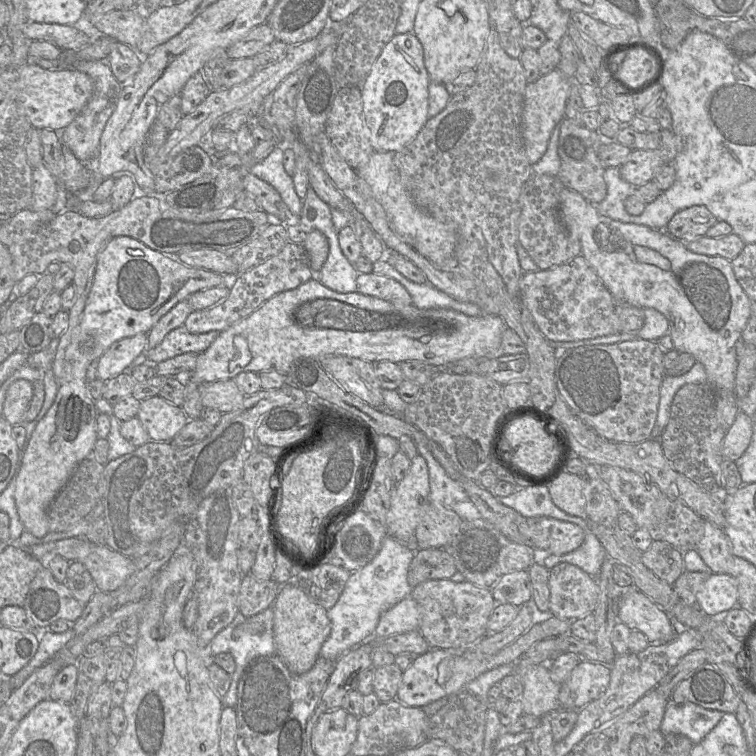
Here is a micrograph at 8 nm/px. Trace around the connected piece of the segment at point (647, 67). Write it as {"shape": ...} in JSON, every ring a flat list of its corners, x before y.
{"shape":[[642,49,623,50,620,53,625,52,626,56,618,69,615,67,617,63,611,69,615,80,636,87,655,74,657,63,649,53]]}

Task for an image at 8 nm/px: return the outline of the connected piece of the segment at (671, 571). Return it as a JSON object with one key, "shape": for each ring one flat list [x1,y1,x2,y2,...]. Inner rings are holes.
{"shape":[[654,540,640,560,655,576,673,585,685,571,682,551,663,540]]}

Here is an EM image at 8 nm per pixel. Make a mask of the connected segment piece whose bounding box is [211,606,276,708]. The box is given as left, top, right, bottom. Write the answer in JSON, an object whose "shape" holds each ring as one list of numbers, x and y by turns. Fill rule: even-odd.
{"shape":[[272,606,250,617,246,617,242,613,238,612,234,620,214,637,211,643,212,656,220,653,230,653,233,656,236,664,236,669,232,674,230,688,226,695,222,698,224,707,235,708,237,703,238,683,246,666,257,657,276,654,276,645,273,633,273,619,274,612],[240,625,248,626,246,627,246,632,243,633,240,638,235,639,233,637,234,630]]}

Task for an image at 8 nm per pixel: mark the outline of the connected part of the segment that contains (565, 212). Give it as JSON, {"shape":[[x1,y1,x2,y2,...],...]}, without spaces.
{"shape":[[564,188,559,211,567,232,579,242,581,255,616,301,653,308,666,317,674,350,690,353,704,366,707,383,715,394,717,419,729,430,739,412,734,394,736,343,751,317,752,304,734,275,731,261,693,253,664,230,603,216,595,205]]}

